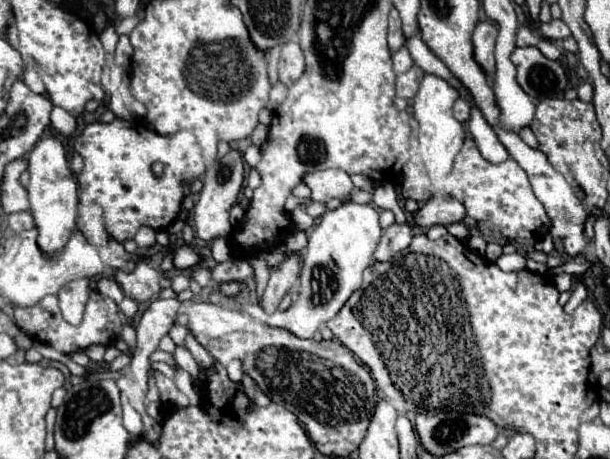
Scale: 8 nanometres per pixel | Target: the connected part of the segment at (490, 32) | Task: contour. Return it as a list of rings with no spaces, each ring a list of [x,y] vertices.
[[[490,21],[478,23],[472,33],[472,47],[474,47],[474,61],[482,67],[482,71],[492,77],[494,75],[494,45],[498,37],[498,27]]]

